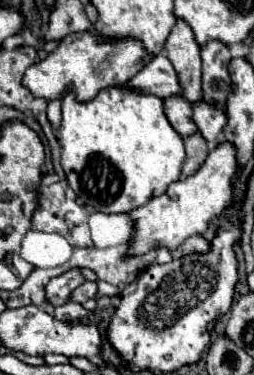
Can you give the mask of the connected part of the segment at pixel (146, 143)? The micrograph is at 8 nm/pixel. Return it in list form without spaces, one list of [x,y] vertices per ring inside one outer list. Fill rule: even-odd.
[[[125,88],[101,90],[91,102],[85,104],[77,102],[69,92],[63,98],[63,122],[57,140],[61,144],[61,168],[67,176],[69,188],[79,192],[77,198],[85,206],[93,206],[95,212],[103,214],[131,212],[133,208],[147,204],[151,198],[165,194],[167,186],[179,180],[185,160],[183,138],[171,128],[163,112],[163,100]]]

